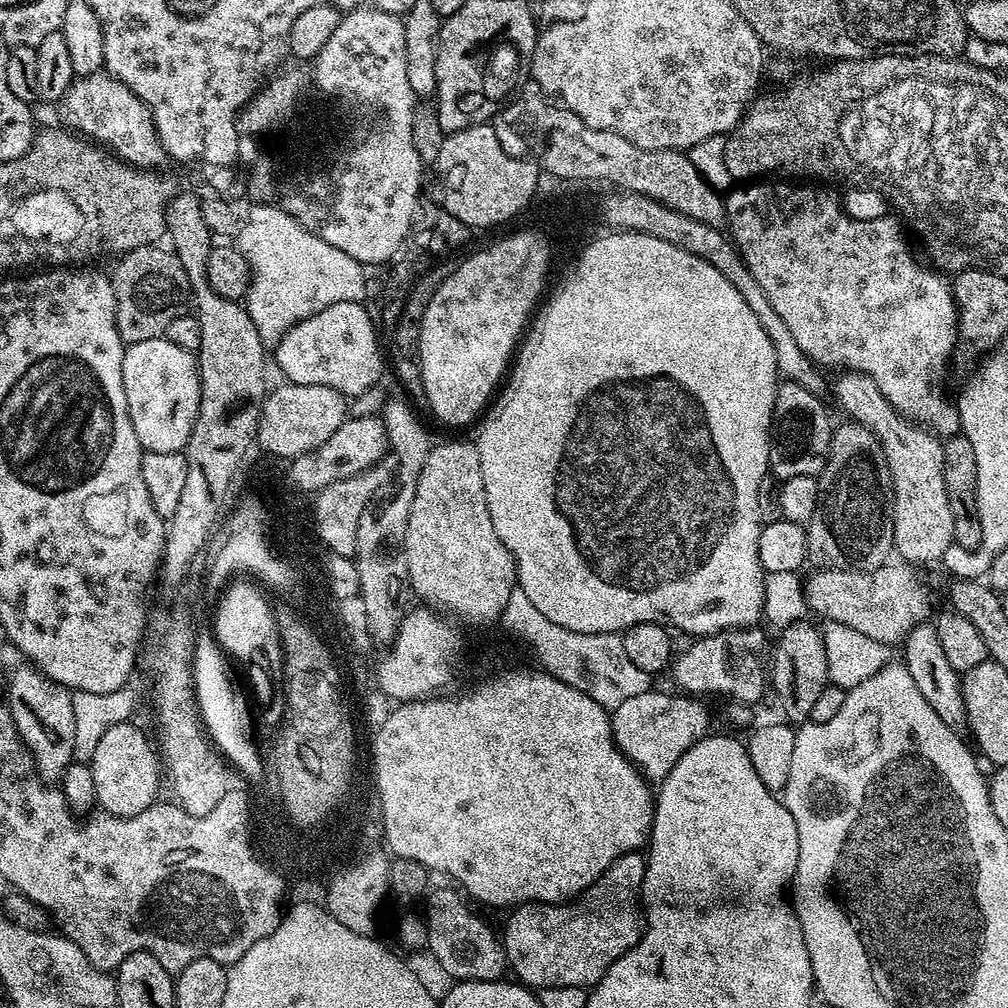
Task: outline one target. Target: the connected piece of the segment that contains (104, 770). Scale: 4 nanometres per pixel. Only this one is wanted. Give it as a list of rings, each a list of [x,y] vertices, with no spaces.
[[[125,722],[110,726],[94,750],[90,767],[94,774],[94,790],[97,805],[112,816],[142,814],[150,805],[157,803],[160,792],[162,760],[157,749],[148,741],[148,736],[136,725]]]

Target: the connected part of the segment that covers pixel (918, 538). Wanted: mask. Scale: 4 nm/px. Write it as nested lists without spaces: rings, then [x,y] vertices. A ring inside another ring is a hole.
[[[841,371],[834,380],[834,396],[855,423],[866,426],[880,441],[884,464],[892,475],[892,547],[901,561],[913,566],[948,555],[955,538],[953,502],[943,481],[944,444],[935,431],[908,419],[878,390],[878,382],[861,372]]]

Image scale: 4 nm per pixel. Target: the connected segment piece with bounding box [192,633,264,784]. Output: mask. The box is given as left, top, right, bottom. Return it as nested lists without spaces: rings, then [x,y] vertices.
[[[211,633],[195,637],[192,668],[196,701],[200,707],[205,731],[216,745],[217,751],[240,771],[249,783],[254,784],[264,778],[264,762],[254,738],[254,726],[248,702],[223,652],[223,647],[217,643]]]

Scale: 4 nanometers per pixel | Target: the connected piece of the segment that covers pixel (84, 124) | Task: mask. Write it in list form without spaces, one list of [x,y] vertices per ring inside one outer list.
[[[107,71],[73,79],[58,107],[65,129],[115,152],[127,164],[133,164],[135,168],[160,170],[164,163],[169,163],[168,151],[158,138],[148,107]]]

